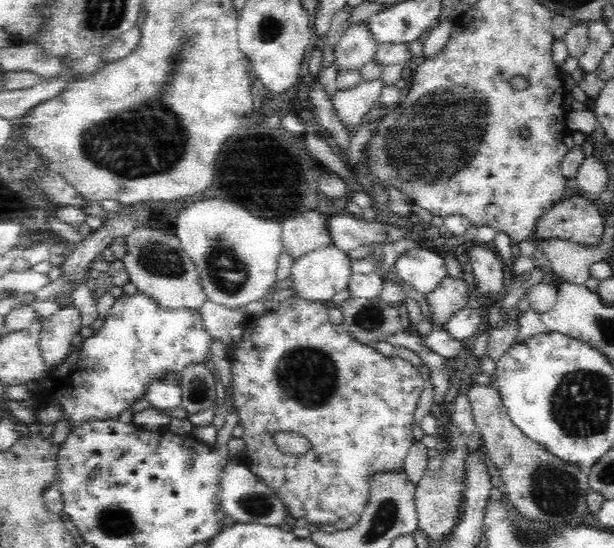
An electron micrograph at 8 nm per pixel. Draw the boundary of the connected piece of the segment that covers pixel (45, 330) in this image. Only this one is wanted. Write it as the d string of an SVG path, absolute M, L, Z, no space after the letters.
M70 306L60 309L51 317L40 319L39 347L42 359L48 366L60 364L70 354L72 338L81 328L81 316L78 310Z

